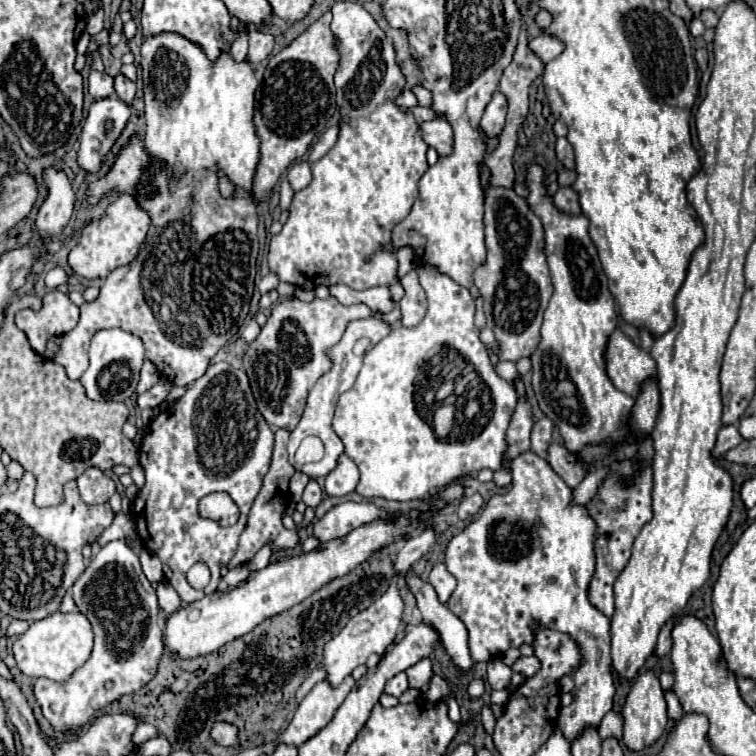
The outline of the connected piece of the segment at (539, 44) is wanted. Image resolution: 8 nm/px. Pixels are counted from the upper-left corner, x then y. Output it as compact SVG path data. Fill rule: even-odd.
M543 33L543 35L535 37L535 39L531 39L529 47L531 47L531 51L535 51L543 59L543 63L549 63L557 55L561 55L561 51L565 49L561 39L555 37L555 35L549 35L549 33Z

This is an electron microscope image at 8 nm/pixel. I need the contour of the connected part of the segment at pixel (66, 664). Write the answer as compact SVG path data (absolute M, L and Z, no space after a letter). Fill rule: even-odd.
M53 613L41 621L31 623L31 627L15 641L13 655L17 661L17 667L31 677L47 677L53 681L67 681L69 675L81 667L93 649L93 629L89 619L75 613Z

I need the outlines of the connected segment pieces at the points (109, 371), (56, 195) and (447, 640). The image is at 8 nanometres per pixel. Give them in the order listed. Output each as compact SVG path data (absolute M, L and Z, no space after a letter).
M121 329L97 331L89 347L89 367L81 375L81 383L87 391L87 397L93 401L125 401L135 393L139 371L145 359L143 341Z
M51 167L43 175L45 175L45 185L49 189L49 195L39 209L37 231L41 239L49 241L49 239L59 237L63 229L67 227L73 215L75 193L63 171L57 171L55 167Z
M411 575L407 579L407 587L411 589L411 593L417 599L417 607L423 615L423 621L433 625L439 631L441 645L451 655L455 665L461 667L463 671L471 669L473 659L471 659L469 647L467 647L467 629L461 623L461 619L457 615L453 615L447 609L447 605L437 599L433 585L423 581L421 577Z

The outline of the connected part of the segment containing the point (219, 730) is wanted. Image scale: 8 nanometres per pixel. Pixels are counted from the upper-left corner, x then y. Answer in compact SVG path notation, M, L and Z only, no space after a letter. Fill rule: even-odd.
M213 723L211 739L223 747L237 747L237 743L241 743L239 731L233 727L233 723Z

